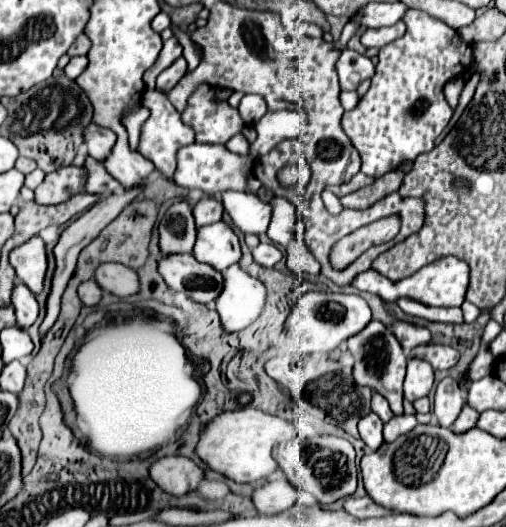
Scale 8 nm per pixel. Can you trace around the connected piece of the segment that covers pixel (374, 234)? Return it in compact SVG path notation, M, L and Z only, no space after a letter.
M395 214L381 218L373 224L367 224L363 228L355 230L353 234L345 236L341 242L337 242L337 246L333 246L331 262L335 268L345 268L367 248L389 242L391 238L397 236L397 232L399 232L399 216L395 216Z

